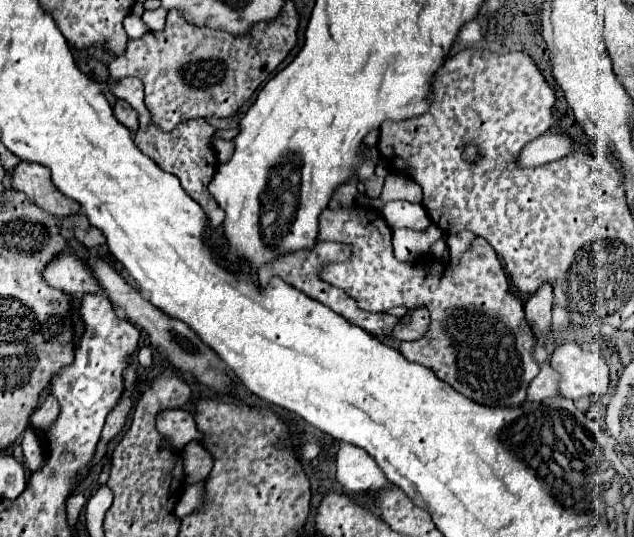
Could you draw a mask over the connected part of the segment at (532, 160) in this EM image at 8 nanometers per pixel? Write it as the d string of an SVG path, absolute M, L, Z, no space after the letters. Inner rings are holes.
M541 135L525 145L517 157L519 167L539 167L543 163L557 161L571 151L573 141L567 135Z

